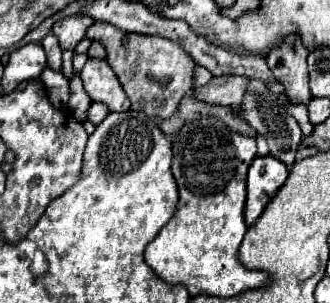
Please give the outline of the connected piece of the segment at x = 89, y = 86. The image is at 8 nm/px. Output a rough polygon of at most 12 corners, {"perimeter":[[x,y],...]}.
{"perimeter":[[104,59],[80,71],[92,101],[128,111],[130,101]]}

